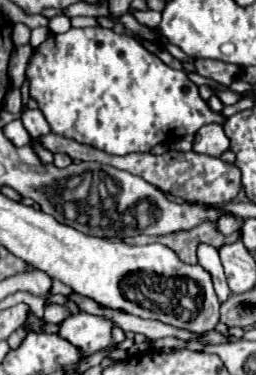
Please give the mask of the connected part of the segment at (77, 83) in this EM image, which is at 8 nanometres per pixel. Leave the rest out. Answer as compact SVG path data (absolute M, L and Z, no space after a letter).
M71 28L65 34L51 34L35 50L27 76L29 96L37 100L53 134L91 144L109 154L149 152L155 144L173 144L185 134L195 134L205 124L225 124L225 116L207 106L185 70L169 68L133 36L115 34L109 28Z

